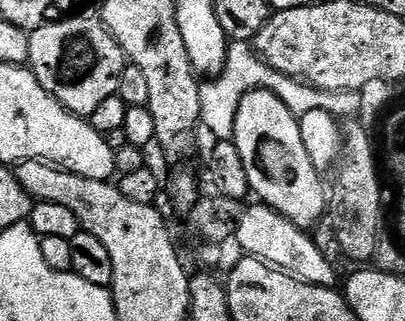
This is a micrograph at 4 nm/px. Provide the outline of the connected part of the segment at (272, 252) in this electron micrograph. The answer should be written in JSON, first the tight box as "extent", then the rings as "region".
{"extent":[234,201,336,288],"region":[[[256,201],[245,206],[242,217],[238,221],[238,229],[234,236],[234,243],[244,250],[245,256],[261,259],[276,267],[280,271],[287,271],[295,279],[309,283],[315,287],[335,288],[336,271],[333,260],[322,257],[322,249],[318,249],[315,238],[305,228],[294,225],[286,217],[282,217],[273,207],[265,207]]]}

